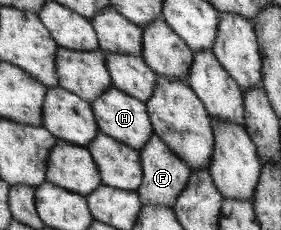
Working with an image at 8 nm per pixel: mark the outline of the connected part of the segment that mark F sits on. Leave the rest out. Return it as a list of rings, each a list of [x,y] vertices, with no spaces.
[[[154,133],[138,154],[142,180],[135,192],[140,202],[142,205],[160,203],[172,208],[176,197],[187,185],[190,169]]]

